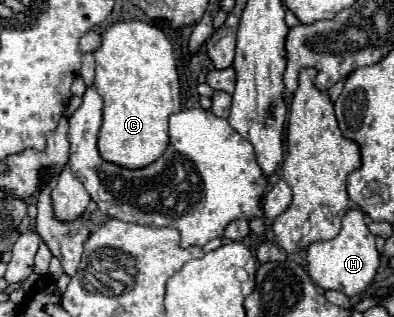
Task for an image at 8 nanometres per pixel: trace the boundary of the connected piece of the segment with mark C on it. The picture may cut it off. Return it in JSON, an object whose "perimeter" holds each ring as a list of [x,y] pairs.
{"perimeter":[[[140,20],[116,22],[102,38],[102,46],[94,52],[94,86],[104,100],[98,150],[106,162],[138,170],[164,154],[168,148],[168,116],[182,110],[174,48],[162,30]]]}

